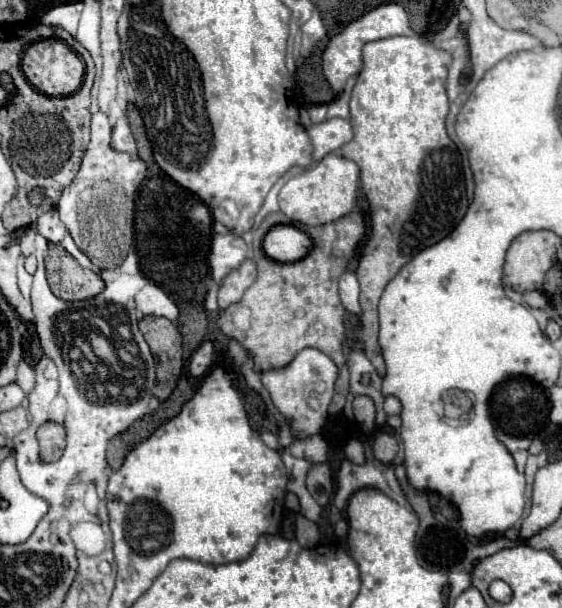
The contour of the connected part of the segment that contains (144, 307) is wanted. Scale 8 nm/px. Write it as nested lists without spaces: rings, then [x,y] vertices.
[[[151,281],[135,296],[135,304],[143,316],[165,316],[169,320],[179,318],[177,304],[165,294],[161,286]]]

